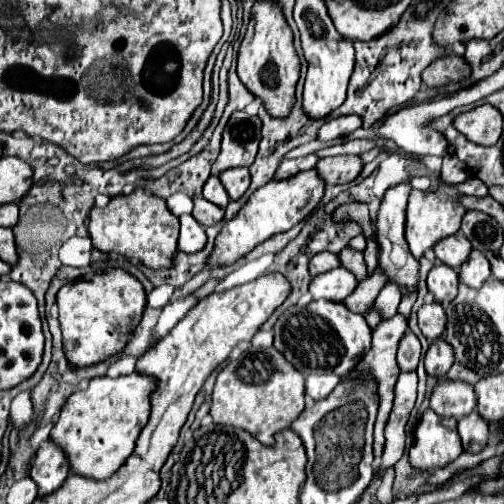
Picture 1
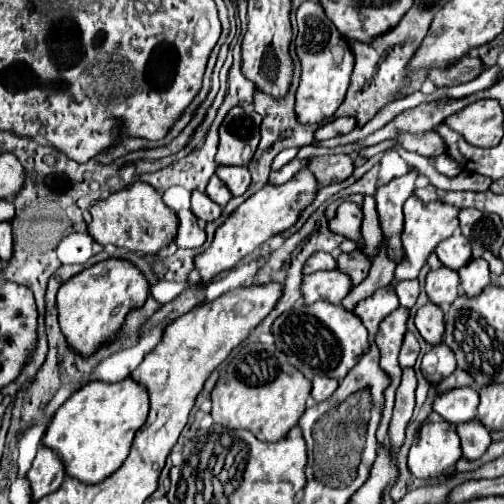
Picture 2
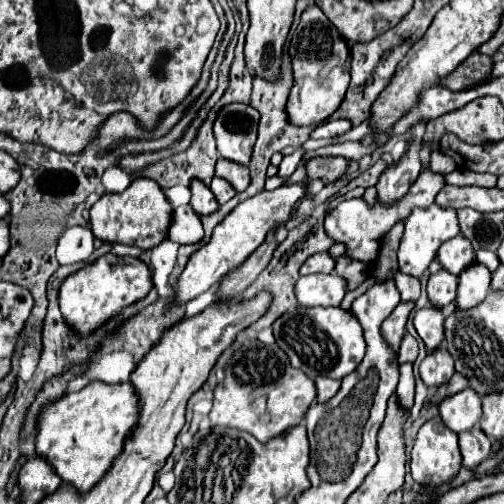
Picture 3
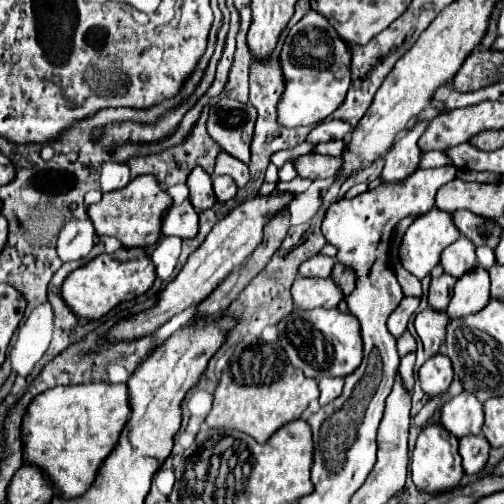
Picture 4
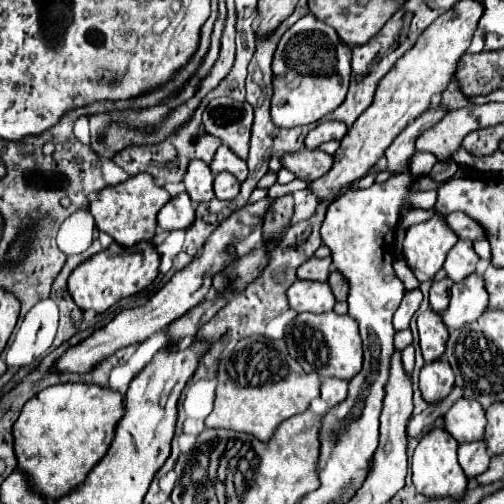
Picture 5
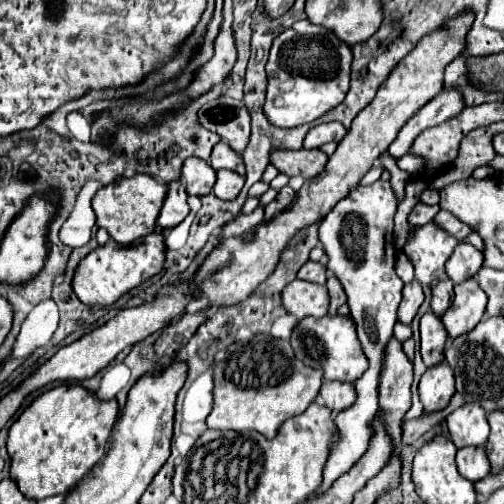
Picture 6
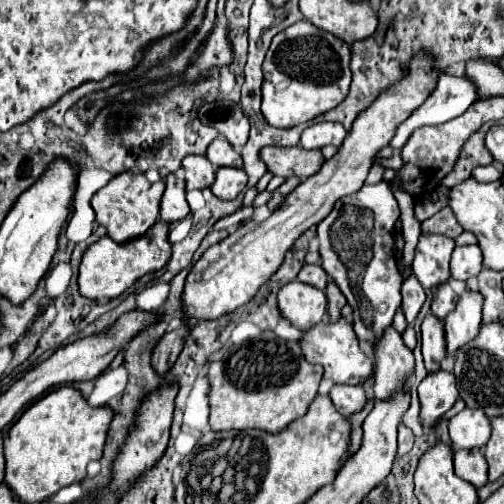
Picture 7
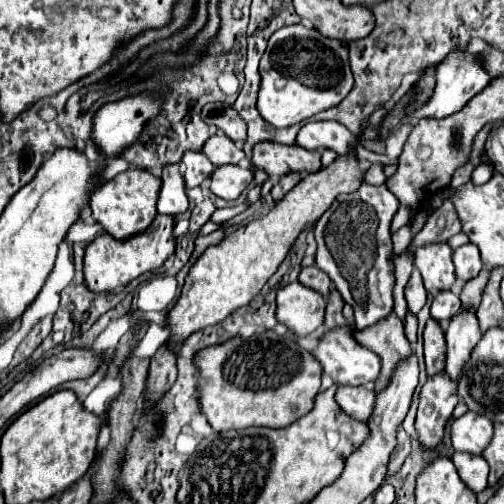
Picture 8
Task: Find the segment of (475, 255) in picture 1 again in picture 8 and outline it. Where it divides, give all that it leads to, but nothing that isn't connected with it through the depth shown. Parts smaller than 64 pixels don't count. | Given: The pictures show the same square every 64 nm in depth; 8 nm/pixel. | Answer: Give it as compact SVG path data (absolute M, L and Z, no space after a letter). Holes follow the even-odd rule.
M464 310L458 316L452 318L452 324L446 330L446 342L448 342L448 358L446 358L446 374L458 384L460 372L464 364L468 362L468 356L472 356L472 348L480 340L480 328L476 314L472 310Z

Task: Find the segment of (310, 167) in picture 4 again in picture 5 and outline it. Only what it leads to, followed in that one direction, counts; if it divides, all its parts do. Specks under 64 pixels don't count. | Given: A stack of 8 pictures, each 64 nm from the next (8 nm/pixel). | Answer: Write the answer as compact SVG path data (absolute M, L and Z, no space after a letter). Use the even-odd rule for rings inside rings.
M298 150L294 154L284 154L282 156L282 168L290 170L296 178L312 182L326 174L332 166L332 156L322 152L322 150Z

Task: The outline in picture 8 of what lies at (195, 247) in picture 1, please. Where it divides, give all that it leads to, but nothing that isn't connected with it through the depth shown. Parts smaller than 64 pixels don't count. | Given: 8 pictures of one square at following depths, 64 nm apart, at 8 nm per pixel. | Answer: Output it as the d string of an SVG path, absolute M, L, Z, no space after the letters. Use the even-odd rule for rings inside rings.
M166 164L162 168L162 188L158 194L158 212L160 214L182 214L188 208L188 196L184 188L184 178L178 170L178 164Z

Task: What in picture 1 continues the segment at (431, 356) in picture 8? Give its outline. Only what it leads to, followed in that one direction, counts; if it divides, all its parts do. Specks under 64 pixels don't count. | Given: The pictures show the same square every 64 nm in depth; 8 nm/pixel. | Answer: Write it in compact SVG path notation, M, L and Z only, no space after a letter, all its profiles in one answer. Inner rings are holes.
M438 302L424 304L424 306L418 310L418 326L420 326L422 334L424 334L430 342L438 340L438 338L444 334L444 328L446 328L444 308L442 308Z

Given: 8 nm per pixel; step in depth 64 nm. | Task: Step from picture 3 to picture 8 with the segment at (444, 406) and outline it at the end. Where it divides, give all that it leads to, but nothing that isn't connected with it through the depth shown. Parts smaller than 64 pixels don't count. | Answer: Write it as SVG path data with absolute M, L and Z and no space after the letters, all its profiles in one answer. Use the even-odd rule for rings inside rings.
M466 412L452 422L452 446L456 452L482 454L494 436L494 424L476 412Z

